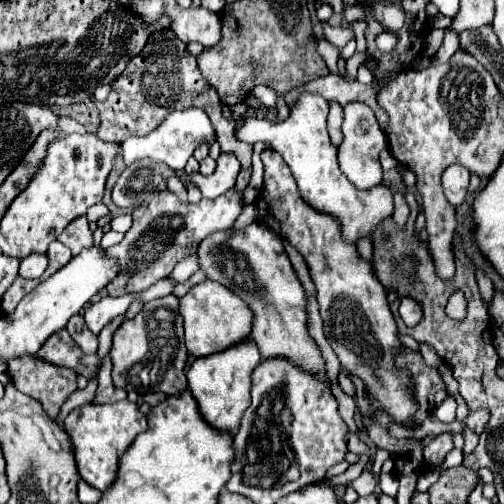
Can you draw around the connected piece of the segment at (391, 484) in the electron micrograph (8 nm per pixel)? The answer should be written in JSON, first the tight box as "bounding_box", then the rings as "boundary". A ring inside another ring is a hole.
{"bounding_box":[379,472,397,498],"boundary":[[[381,472],[379,474],[379,488],[381,488],[381,492],[385,492],[385,494],[395,498],[395,494],[397,494],[397,476]]]}

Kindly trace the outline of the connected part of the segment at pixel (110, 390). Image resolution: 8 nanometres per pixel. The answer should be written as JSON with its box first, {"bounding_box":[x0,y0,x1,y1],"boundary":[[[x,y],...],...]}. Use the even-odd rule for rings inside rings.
{"bounding_box":[93,354,127,402],"boundary":[[[107,354],[103,358],[103,366],[99,370],[99,388],[97,388],[97,394],[95,394],[95,400],[93,402],[117,402],[117,400],[125,400],[127,398],[127,392],[121,390],[121,388],[115,388],[113,382],[111,382],[111,370],[113,370],[113,360],[111,356]]]}

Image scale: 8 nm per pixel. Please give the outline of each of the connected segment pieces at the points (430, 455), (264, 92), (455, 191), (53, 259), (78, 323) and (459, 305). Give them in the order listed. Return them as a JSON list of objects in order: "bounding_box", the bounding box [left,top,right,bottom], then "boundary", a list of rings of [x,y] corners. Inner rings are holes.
[{"bounding_box":[423,432,453,466],"boundary":[[[443,432],[443,434],[439,434],[437,438],[433,438],[429,442],[429,446],[425,448],[423,454],[425,454],[425,460],[429,464],[441,466],[445,456],[447,456],[447,452],[451,452],[451,450],[453,450],[453,434],[451,432]]]},{"bounding_box":[253,86,277,108],"boundary":[[[255,86],[253,88],[253,96],[257,96],[269,108],[275,108],[275,104],[277,104],[277,94],[269,86]]]},{"bounding_box":[443,166,471,206],"boundary":[[[449,166],[443,172],[443,190],[448,202],[453,206],[458,206],[464,202],[464,193],[469,186],[471,172],[463,166]]]},{"bounding_box":[43,242,71,276],"boundary":[[[51,242],[49,250],[47,250],[47,256],[49,256],[49,266],[47,266],[43,276],[55,274],[59,268],[63,268],[71,260],[71,250],[67,246],[63,246],[61,242]]]},{"bounding_box":[67,314,97,354],"boundary":[[[81,314],[73,316],[73,324],[67,324],[67,330],[73,336],[73,340],[83,348],[83,352],[87,352],[87,354],[97,352],[97,336],[87,328]]]},{"bounding_box":[445,292,467,320],"boundary":[[[453,292],[451,294],[451,300],[445,308],[447,316],[453,318],[453,320],[463,320],[465,314],[467,314],[467,300],[465,300],[465,294],[463,292]]]}]

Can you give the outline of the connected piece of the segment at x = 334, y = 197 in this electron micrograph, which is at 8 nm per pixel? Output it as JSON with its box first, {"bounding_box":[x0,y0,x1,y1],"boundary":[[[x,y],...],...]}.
{"bounding_box":[235,92,393,244],"boundary":[[[307,92],[299,96],[285,122],[269,121],[266,118],[247,118],[243,126],[235,130],[235,138],[245,144],[267,142],[273,150],[277,150],[291,168],[303,200],[307,200],[307,204],[319,210],[337,216],[343,226],[343,238],[355,244],[357,238],[371,236],[375,226],[379,226],[383,218],[393,214],[393,192],[385,184],[375,186],[371,190],[357,190],[347,180],[347,176],[339,172],[337,148],[333,146],[327,134],[327,112],[329,112],[327,100]]]}

